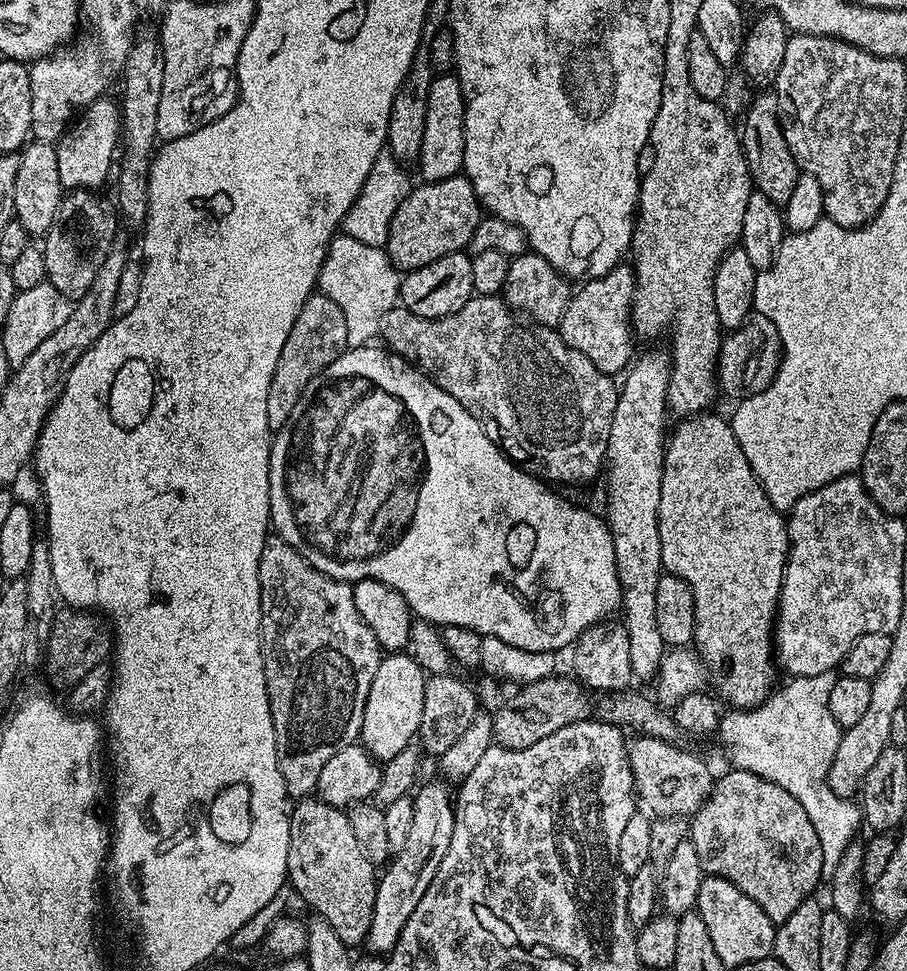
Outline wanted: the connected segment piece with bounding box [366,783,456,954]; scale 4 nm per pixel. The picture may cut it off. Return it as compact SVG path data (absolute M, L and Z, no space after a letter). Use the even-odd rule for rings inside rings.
M447 783L423 784L419 785L414 796L414 822L410 834L406 834L404 849L391 857L376 881L374 918L366 941L367 951L372 954L392 951L398 942L398 934L402 934L402 926L406 926L410 914L414 914L418 902L422 902L422 894L430 890L430 882L434 882L434 874L438 874L438 866L442 866L442 858L446 858L446 850L450 850L450 838L454 838L456 810L453 789L451 792Z

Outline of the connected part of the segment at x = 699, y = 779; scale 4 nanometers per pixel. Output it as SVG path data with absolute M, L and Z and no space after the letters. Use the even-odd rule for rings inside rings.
M641 734L635 738L636 741L628 744L628 761L632 767L632 777L636 783L635 795L639 803L657 817L695 816L712 793L714 775L708 769L707 762L702 757L679 748L679 743L671 740L659 740Z

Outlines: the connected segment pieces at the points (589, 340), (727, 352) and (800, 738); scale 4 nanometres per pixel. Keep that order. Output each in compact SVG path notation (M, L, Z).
M621 262L605 276L585 280L572 293L572 299L562 314L558 331L562 342L578 354L586 354L598 370L610 377L616 372L623 373L633 359L632 340L634 341L632 323L632 299L635 296L635 273L627 263Z
M759 314L749 315L740 328L731 329L720 343L720 356L716 364L719 391L725 392L732 402L739 402L766 390L776 377L781 355L780 339L774 322Z
M835 671L809 676L794 676L775 689L771 696L767 696L756 708L738 708L728 710L720 717L718 737L724 743L732 768L741 768L747 772L758 774L774 786L782 786L786 794L798 798L802 802L802 810L814 822L814 830L818 833L818 842L822 842L822 862L825 873L831 874L838 866L844 851L853 843L856 827L861 827L862 813L859 803L852 798L841 798L830 790L828 775L830 762L834 762L834 753L838 751L838 742L842 729L838 722L834 722L834 714L830 714L830 690L834 687L837 673Z

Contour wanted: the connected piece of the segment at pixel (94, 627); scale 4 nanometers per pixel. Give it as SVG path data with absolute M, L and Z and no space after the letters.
M64 606L52 620L42 664L48 667L49 678L58 687L70 690L75 684L82 682L82 678L86 678L86 674L90 674L94 666L105 663L113 648L114 633L99 615L88 610Z

